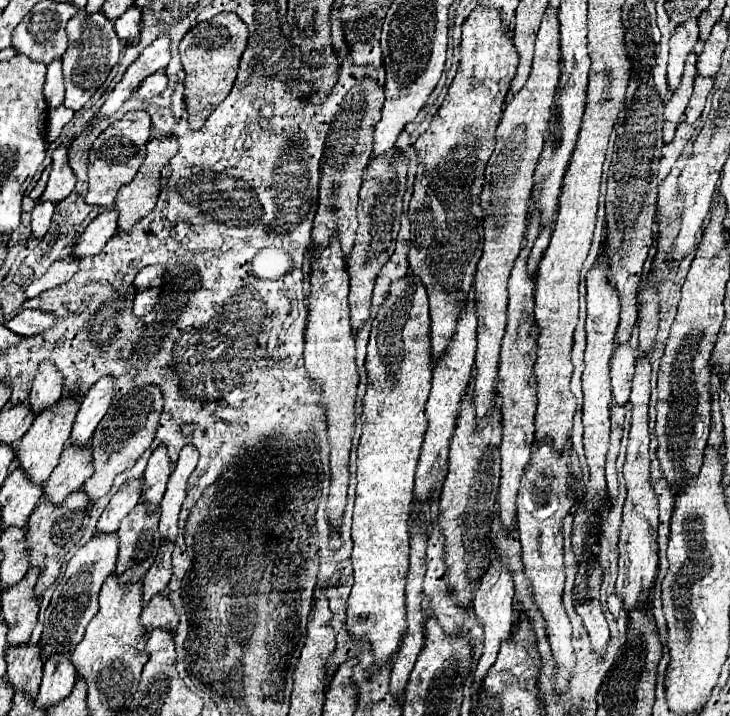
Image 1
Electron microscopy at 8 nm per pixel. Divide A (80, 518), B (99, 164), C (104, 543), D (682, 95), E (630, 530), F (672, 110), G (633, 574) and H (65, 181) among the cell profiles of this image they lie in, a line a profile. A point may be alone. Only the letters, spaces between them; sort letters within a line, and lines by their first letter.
A
B
C
D F
E G
H

